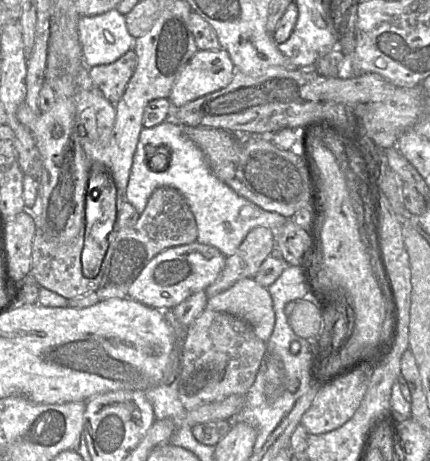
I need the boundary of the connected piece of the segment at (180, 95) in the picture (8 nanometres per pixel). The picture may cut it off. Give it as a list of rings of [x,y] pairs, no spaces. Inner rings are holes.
[[[198,49],[175,81],[168,99],[172,107],[183,106],[225,88],[235,72],[235,65],[225,49]]]

